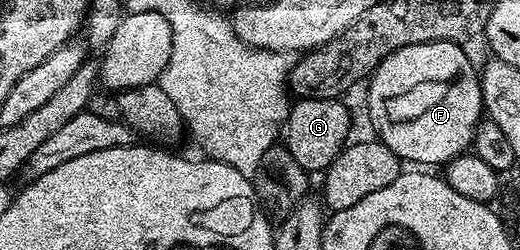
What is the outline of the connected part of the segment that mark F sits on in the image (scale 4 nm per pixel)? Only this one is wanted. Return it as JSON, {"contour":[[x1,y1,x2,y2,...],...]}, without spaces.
{"contour":[[457,42,412,44,382,59,370,75,366,106,370,109,370,122,378,133,375,134,377,141,392,148,392,152,403,163,417,164,422,168,442,168,473,147,474,134,484,118,482,90,479,71,476,68,474,71,469,56,462,50,465,49]]}

